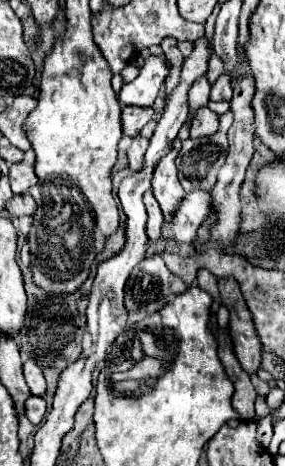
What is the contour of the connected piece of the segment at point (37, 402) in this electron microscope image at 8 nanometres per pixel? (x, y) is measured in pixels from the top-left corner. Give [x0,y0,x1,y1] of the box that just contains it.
[24,396,46,424]

